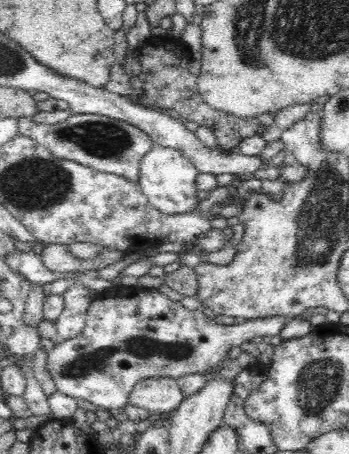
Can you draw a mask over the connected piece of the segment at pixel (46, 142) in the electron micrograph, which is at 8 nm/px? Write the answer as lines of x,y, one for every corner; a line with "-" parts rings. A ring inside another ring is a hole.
76,114
56,124
36,123
30,117
18,119
18,132
45,146
52,156
74,160
98,172
123,176
138,185
140,164
145,154
153,147
152,139
140,128
121,120
96,114

